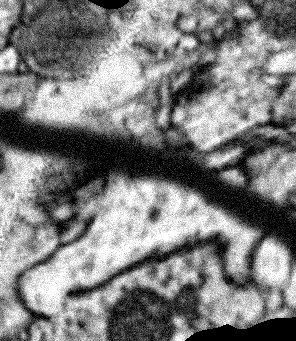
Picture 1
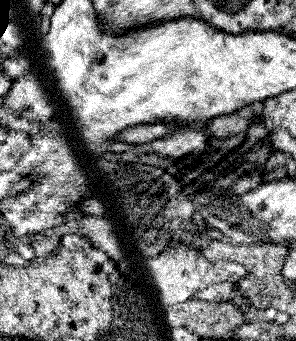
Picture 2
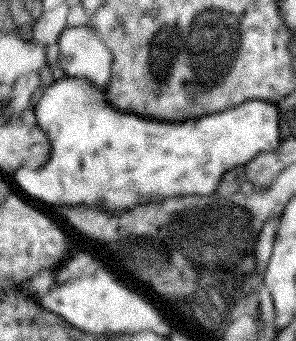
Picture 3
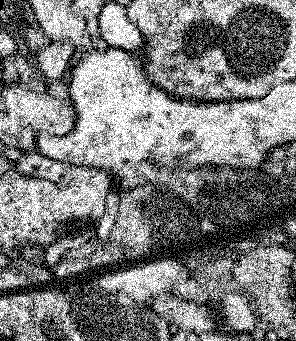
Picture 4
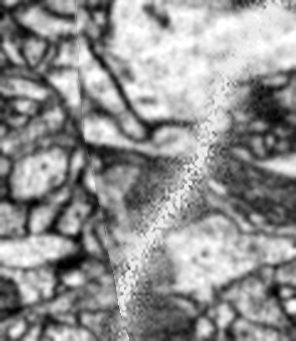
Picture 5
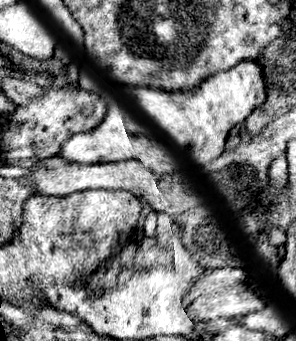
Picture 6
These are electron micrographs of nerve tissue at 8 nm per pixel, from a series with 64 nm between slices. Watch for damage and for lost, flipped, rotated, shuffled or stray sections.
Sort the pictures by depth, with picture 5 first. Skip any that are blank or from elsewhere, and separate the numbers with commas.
5, 2, 1, 4, 3, 6

